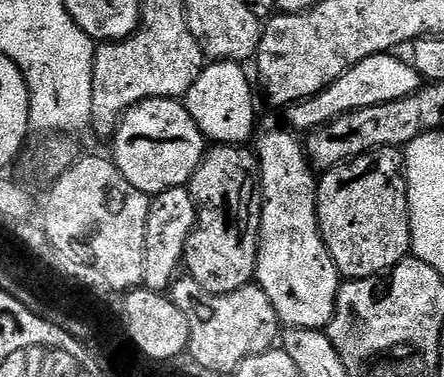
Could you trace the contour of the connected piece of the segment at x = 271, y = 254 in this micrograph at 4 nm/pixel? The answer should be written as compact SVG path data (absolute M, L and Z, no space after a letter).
M282 130L283 131L267 131L263 136L261 136L262 134L258 136L258 139L260 139L259 147L257 146L257 158L259 160L259 181L263 192L263 216L261 217L261 225L259 226L259 260L255 263L255 279L257 280L257 285L265 293L265 297L269 297L269 301L277 313L280 324L286 325L287 327L304 327L310 331L322 331L331 324L331 318L335 312L335 302L339 296L341 276L337 268L335 268L333 257L329 253L329 249L325 245L325 241L319 232L319 214L317 213L317 205L315 204L317 179L316 176L311 176L313 167L308 160L304 144L300 142L300 140L298 143L298 141L295 140L298 138L296 138L290 130Z

